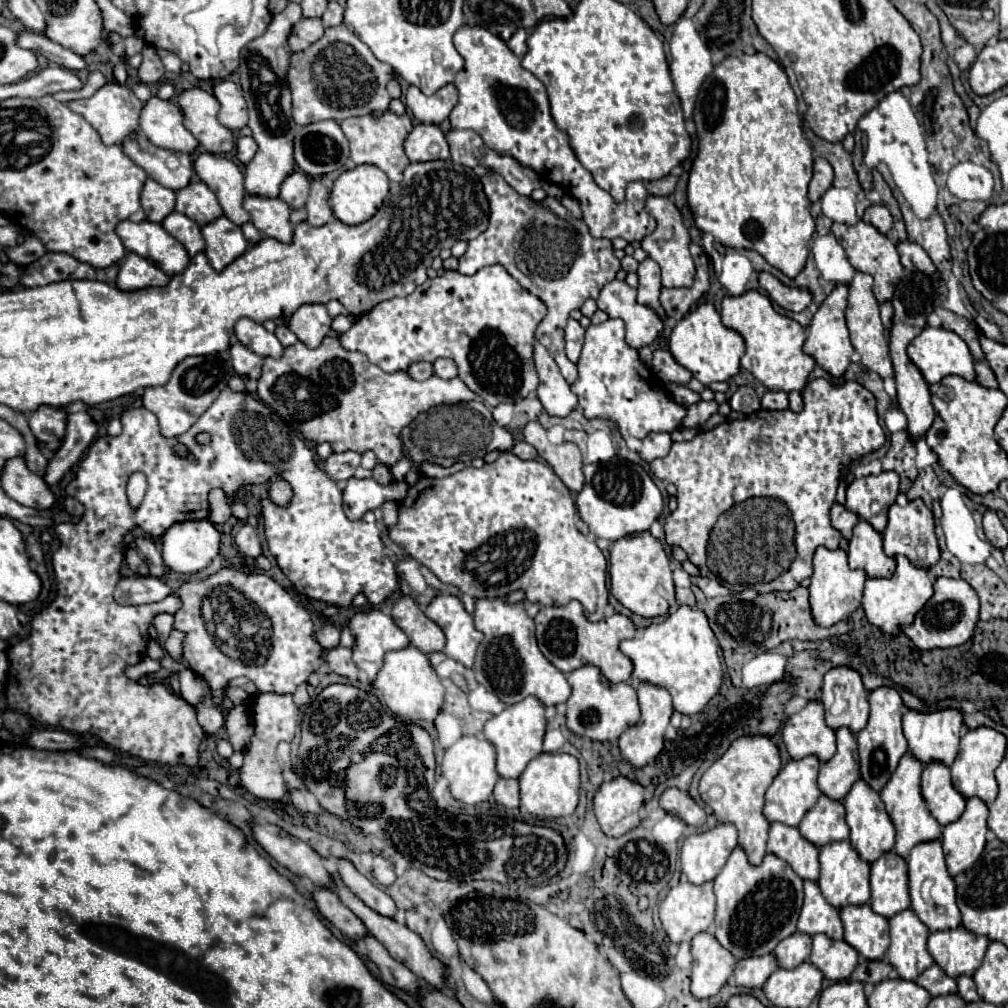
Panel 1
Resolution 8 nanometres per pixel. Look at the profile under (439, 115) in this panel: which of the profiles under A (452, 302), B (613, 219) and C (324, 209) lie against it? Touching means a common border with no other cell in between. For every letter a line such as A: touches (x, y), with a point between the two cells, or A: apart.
A: apart
B: touches (457, 101)
C: apart

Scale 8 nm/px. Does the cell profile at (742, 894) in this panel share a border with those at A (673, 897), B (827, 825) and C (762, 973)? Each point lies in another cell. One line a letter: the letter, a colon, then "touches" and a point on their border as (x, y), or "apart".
A: touches (715, 906)
B: apart
C: touches (755, 955)

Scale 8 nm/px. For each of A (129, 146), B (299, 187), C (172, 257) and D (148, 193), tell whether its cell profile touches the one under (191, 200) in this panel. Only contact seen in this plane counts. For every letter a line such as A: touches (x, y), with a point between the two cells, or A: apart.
A: touches (183, 186)
B: apart
C: apart
D: touches (175, 201)

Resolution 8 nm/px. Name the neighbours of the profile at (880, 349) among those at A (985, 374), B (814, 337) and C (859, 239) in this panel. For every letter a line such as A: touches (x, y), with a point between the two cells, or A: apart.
A: apart
B: touches (845, 318)
C: touches (872, 286)

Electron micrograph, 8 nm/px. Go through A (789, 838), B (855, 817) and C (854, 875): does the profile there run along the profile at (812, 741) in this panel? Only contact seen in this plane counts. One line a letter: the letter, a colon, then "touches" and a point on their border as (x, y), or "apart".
A: apart
B: apart
C: apart

